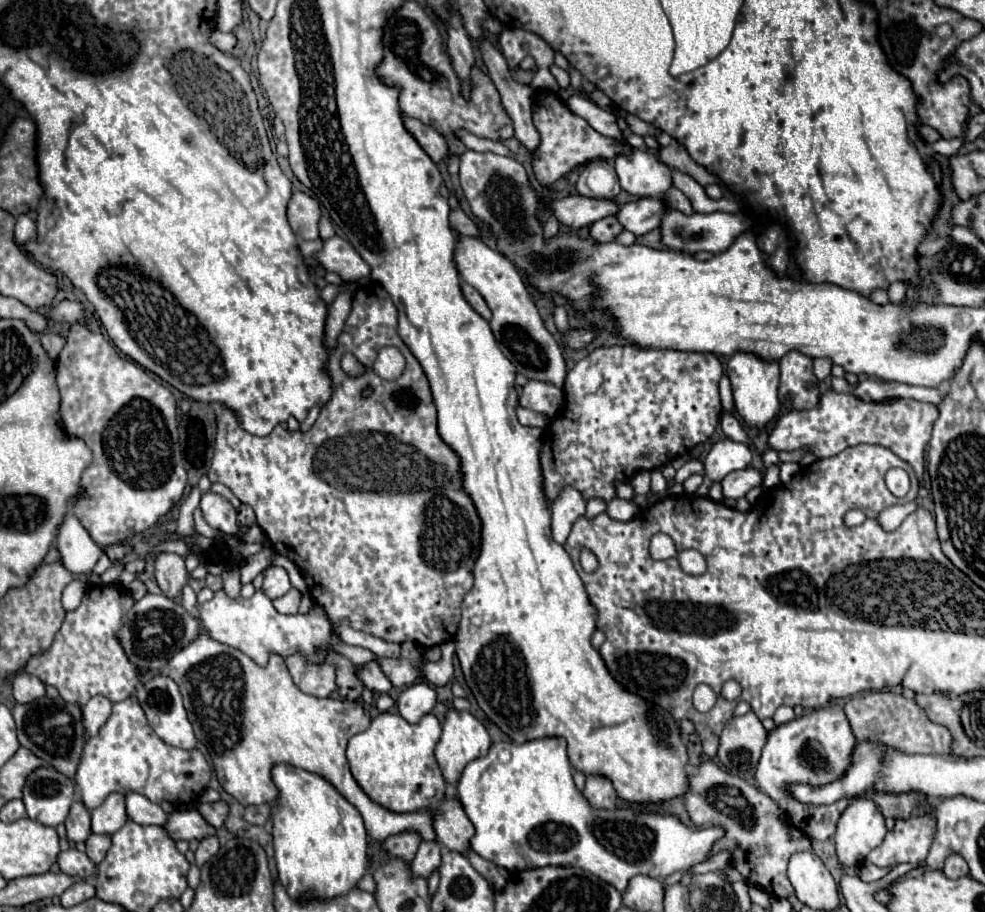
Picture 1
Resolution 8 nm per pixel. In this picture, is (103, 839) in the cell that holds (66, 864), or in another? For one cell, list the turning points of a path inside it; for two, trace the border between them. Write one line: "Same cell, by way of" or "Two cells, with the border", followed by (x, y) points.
Two cells, with the border (83, 848), (85, 854), (87, 854), (87, 856), (89, 857), (89, 860), (91, 860), (91, 862), (94, 862), (96, 865)

